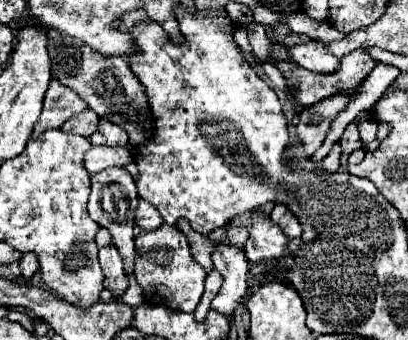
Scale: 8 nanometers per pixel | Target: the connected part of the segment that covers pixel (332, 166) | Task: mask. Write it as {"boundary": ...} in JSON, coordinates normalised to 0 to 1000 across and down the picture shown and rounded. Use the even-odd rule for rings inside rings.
{"boundary":[[[831,421],[816,432],[816,444],[787,474],[787,497],[801,509],[821,509],[831,497]]]}

